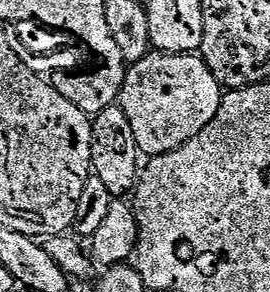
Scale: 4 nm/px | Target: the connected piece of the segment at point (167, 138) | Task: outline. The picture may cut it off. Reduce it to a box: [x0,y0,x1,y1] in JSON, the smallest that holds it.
[120,54,223,155]

